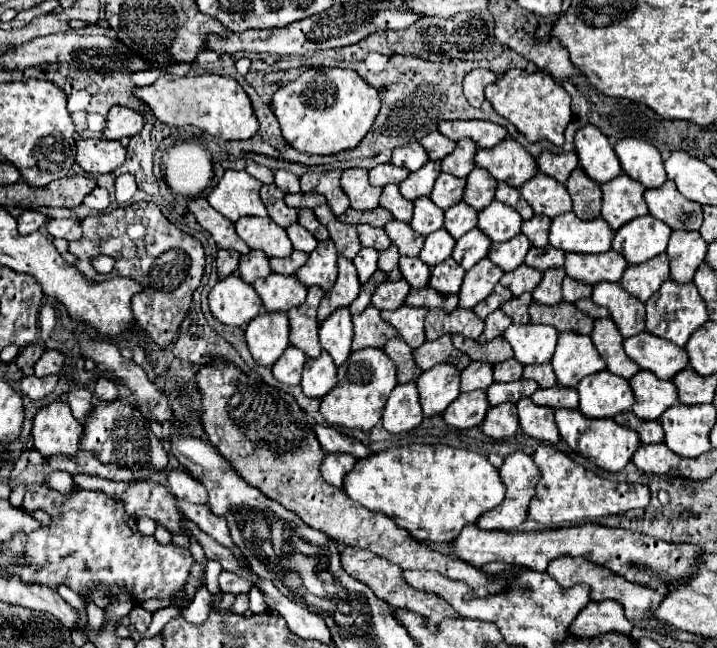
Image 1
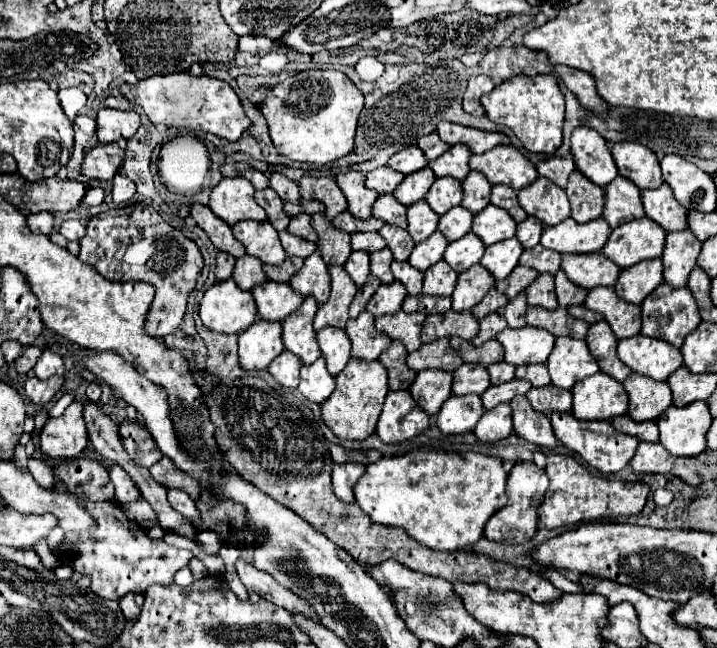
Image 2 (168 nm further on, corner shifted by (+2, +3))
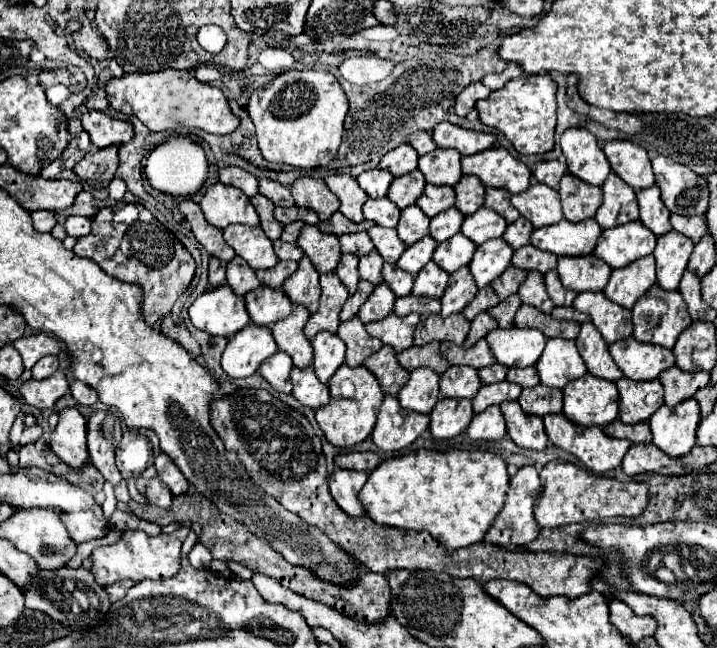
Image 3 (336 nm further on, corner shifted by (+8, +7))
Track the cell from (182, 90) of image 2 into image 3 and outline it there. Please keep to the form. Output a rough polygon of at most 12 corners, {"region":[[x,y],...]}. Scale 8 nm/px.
{"region":[[190,71],[106,83],[114,111],[150,131],[226,135],[240,123],[218,87]]}

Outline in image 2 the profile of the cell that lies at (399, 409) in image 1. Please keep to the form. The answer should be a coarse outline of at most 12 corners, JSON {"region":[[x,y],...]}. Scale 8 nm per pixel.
{"region":[[408,389],[390,391],[376,433],[384,443],[416,437],[430,417]]}

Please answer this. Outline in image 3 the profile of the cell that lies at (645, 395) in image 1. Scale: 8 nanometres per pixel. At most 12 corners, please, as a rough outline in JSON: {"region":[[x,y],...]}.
{"region":[[616,381],[618,419],[626,425],[648,421],[664,405],[654,381]]}

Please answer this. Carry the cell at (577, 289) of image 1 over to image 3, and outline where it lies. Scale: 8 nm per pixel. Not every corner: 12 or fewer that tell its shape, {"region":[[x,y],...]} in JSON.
{"region":[[556,271],[544,275],[554,305],[572,305],[576,293],[562,287]]}

